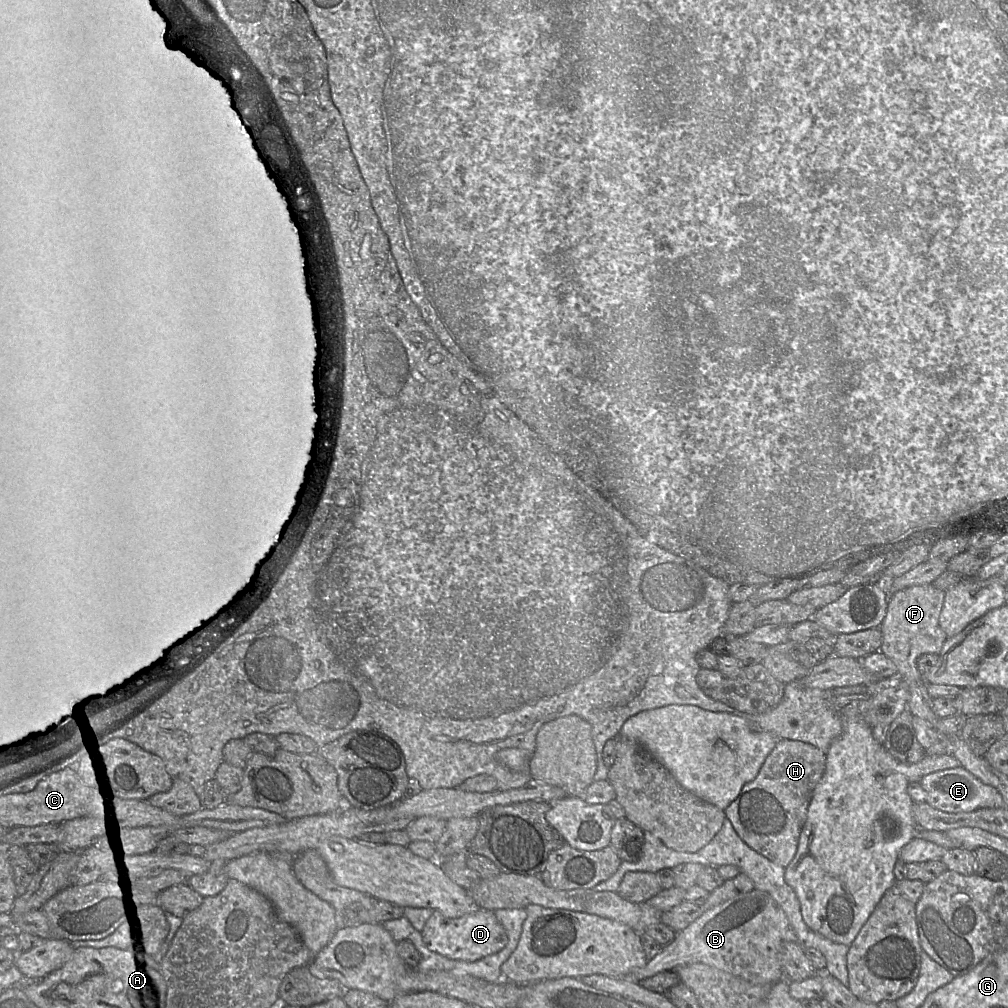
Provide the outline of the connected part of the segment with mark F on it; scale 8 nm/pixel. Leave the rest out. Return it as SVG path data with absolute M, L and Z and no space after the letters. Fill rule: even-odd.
M932 584L913 586L892 593L889 598L886 616L880 626L882 644L879 651L891 659L897 667L898 677L907 683L910 700L907 709L935 726L939 717L932 709L932 701L927 684L917 669L917 659L923 654L939 654L947 635L939 626L939 617L945 598L945 591Z

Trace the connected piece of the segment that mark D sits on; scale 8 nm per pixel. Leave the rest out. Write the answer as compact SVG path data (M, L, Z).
M479 908L459 918L446 918L434 910L421 931L425 946L432 952L452 960L467 962L477 961L483 957L502 950L508 942L504 927L496 918L494 911Z

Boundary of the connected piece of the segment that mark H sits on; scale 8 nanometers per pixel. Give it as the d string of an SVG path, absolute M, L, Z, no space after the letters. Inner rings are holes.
M779 740L755 779L725 809L735 832L751 849L786 868L794 858L813 792L826 768L826 753L802 741Z

